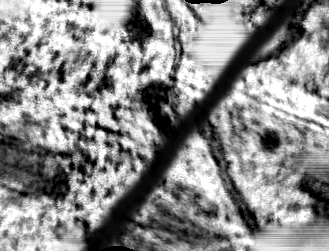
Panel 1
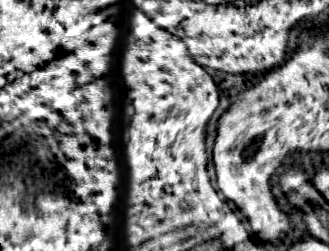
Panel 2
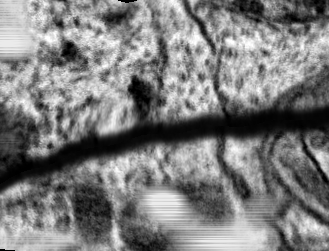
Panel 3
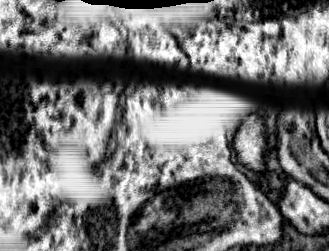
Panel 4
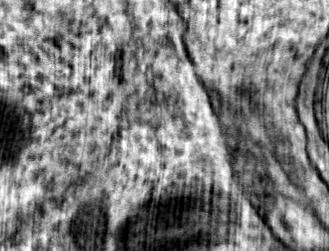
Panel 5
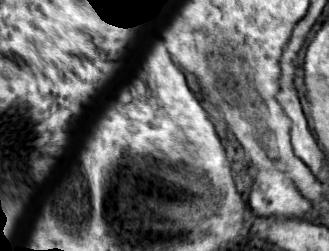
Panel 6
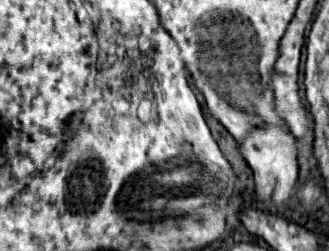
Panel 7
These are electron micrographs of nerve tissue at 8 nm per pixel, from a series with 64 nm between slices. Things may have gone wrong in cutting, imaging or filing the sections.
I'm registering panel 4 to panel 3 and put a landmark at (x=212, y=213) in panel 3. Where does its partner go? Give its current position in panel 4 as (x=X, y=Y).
(x=222, y=202)

